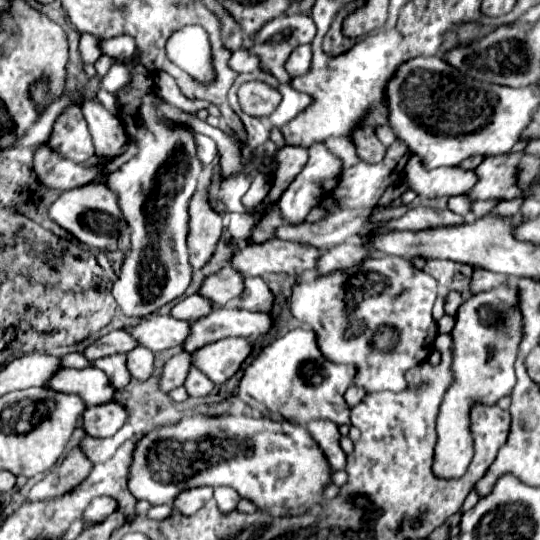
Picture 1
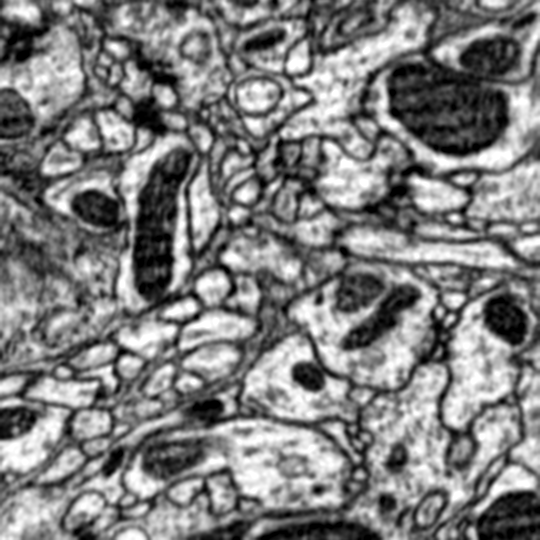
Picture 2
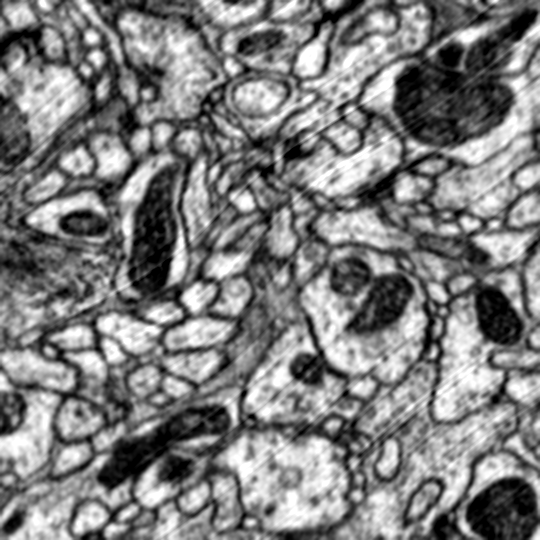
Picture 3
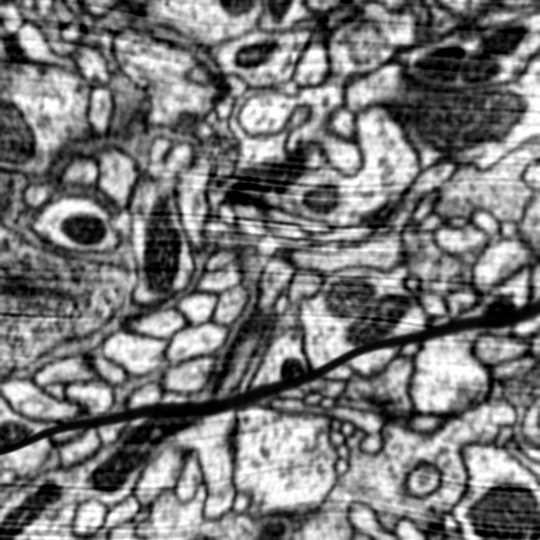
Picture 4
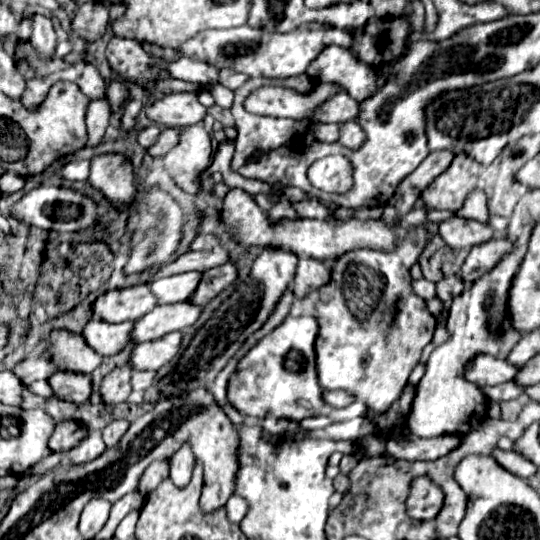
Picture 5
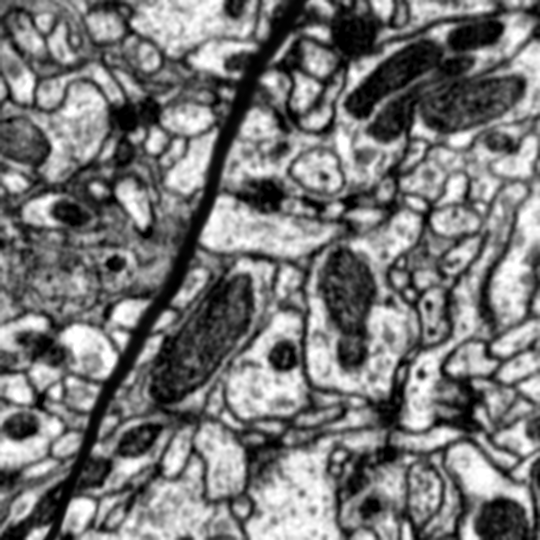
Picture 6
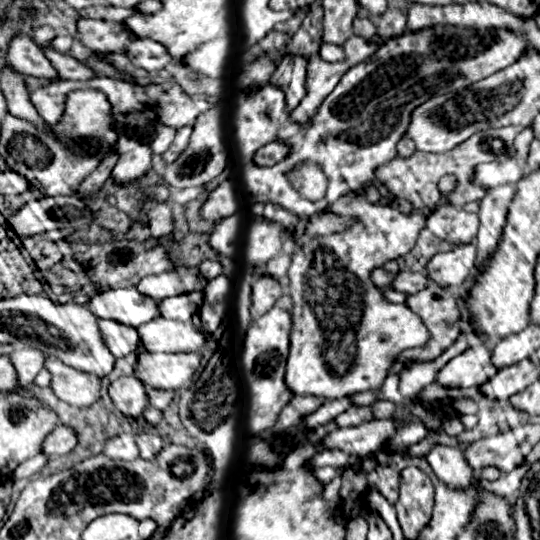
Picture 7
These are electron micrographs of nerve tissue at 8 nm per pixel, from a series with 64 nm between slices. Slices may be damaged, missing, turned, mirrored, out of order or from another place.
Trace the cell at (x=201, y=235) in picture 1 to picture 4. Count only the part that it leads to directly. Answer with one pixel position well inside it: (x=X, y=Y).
(x=194, y=185)

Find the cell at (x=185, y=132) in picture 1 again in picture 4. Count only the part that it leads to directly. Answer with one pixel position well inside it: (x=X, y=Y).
(x=165, y=258)

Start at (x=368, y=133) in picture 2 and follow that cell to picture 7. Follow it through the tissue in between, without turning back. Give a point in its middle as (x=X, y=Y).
(x=291, y=76)

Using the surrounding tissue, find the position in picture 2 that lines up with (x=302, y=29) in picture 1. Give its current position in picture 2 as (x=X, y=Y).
(x=298, y=28)

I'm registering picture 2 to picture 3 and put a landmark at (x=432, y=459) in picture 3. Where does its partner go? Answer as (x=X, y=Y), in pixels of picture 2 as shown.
(x=440, y=464)

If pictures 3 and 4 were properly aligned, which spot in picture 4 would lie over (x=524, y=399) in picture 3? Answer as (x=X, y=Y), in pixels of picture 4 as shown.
(x=519, y=397)

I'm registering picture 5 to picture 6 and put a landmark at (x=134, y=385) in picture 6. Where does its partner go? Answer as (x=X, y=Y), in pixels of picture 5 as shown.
(x=142, y=390)

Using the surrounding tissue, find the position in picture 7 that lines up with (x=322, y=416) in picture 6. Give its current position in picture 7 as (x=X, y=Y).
(x=311, y=419)

